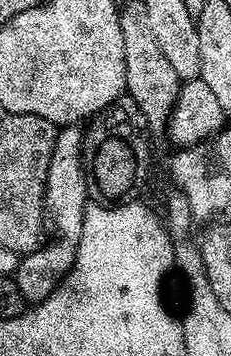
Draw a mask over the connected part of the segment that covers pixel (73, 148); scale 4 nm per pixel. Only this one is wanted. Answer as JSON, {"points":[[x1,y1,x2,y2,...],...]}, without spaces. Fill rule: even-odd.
{"points":[[65,125,58,130,45,186,45,213,51,224,52,234,53,231,57,234,57,240,53,244,50,242,42,245,37,251,24,256,17,264,17,284,26,301,33,305,58,290,59,284,73,270,73,262,77,260,77,246,83,233,83,217,91,195,85,182,85,166,81,160,82,138,83,131,80,126]]}

